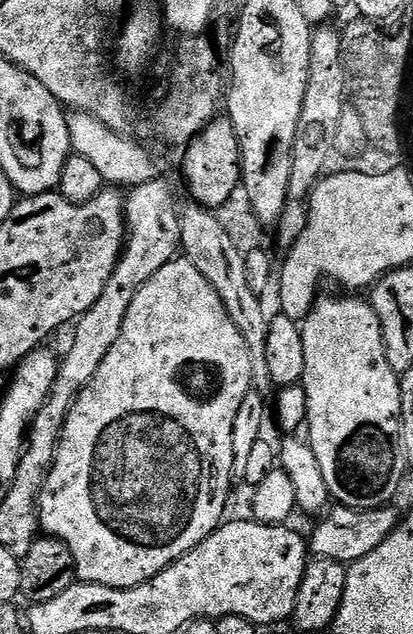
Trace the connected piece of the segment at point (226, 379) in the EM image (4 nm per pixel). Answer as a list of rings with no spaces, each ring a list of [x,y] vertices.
[[[187,259],[172,260],[161,270],[158,270],[154,276],[145,283],[144,286],[134,295],[133,301],[130,303],[129,310],[126,311],[125,322],[122,323],[121,334],[118,339],[115,339],[113,346],[110,347],[109,354],[102,359],[101,366],[98,367],[97,373],[83,390],[79,392],[79,396],[72,404],[72,408],[65,419],[64,429],[61,431],[60,447],[57,449],[56,463],[50,474],[50,488],[52,487],[52,494],[48,497],[48,514],[46,512],[42,517],[42,529],[47,536],[53,539],[65,541],[70,547],[70,551],[76,554],[78,562],[78,577],[81,582],[91,583],[93,585],[109,585],[110,587],[118,587],[119,589],[129,589],[135,585],[141,585],[147,581],[152,581],[154,575],[161,573],[166,567],[174,564],[179,557],[185,557],[194,547],[198,547],[215,529],[219,529],[222,522],[225,520],[224,508],[228,505],[228,496],[232,493],[232,472],[238,469],[236,464],[236,455],[234,453],[234,420],[232,417],[238,419],[238,410],[236,405],[242,407],[240,397],[246,399],[248,392],[253,392],[254,389],[254,352],[251,347],[247,345],[246,339],[243,338],[242,331],[235,325],[234,319],[227,313],[227,308],[224,306],[223,299],[219,297],[218,291],[207,281],[206,276],[198,271],[194,263]]]

